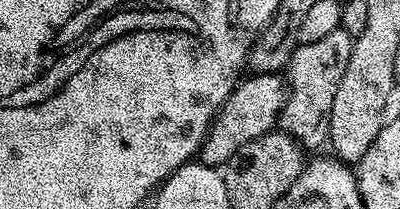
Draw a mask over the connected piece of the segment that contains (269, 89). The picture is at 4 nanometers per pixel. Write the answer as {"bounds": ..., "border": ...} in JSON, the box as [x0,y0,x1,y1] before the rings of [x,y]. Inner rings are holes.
{"bounds":[198,73,286,166],"border":[[[252,73],[245,76],[222,108],[216,112],[200,148],[198,161],[204,165],[223,166],[238,151],[238,147],[246,147],[246,143],[273,132],[277,128],[280,112],[284,110],[286,98],[286,81],[280,73]]]}

